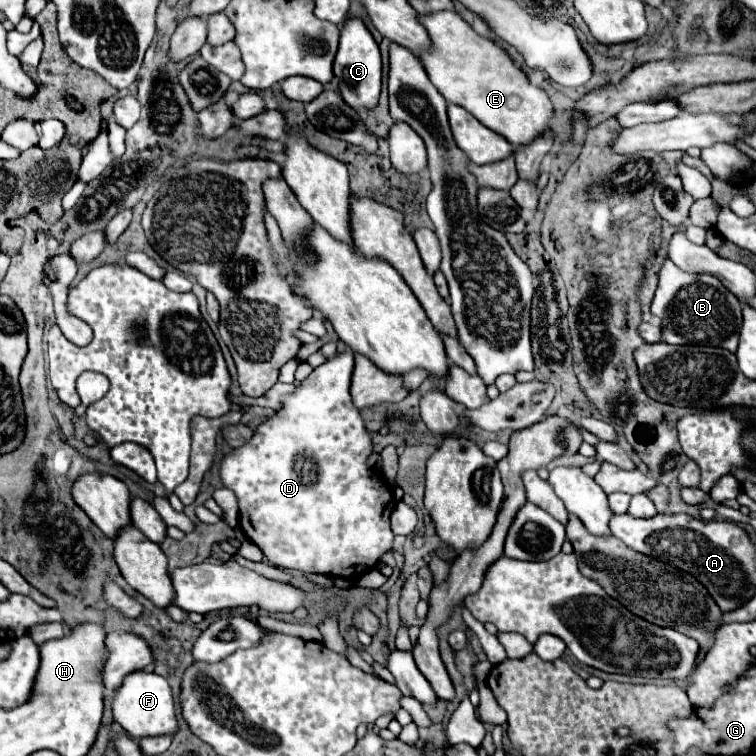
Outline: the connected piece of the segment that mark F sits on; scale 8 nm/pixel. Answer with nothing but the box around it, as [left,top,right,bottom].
[113,670,179,740]

